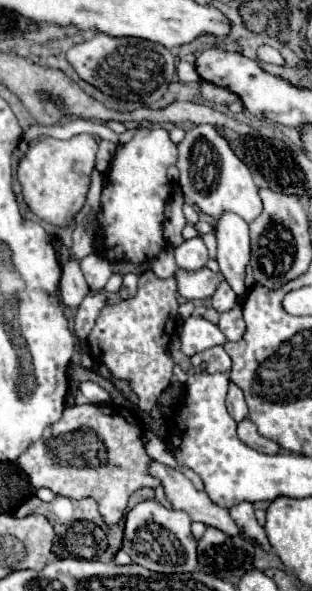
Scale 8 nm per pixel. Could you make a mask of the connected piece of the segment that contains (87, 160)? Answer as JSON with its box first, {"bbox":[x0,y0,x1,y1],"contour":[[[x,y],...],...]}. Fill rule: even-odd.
{"bbox":[16,134,98,228],"contour":[[[78,134],[68,140],[42,138],[32,142],[18,162],[16,178],[22,184],[22,196],[28,208],[44,222],[64,228],[70,226],[74,216],[82,210],[90,190],[90,178],[96,164],[98,144],[90,134]]]}

